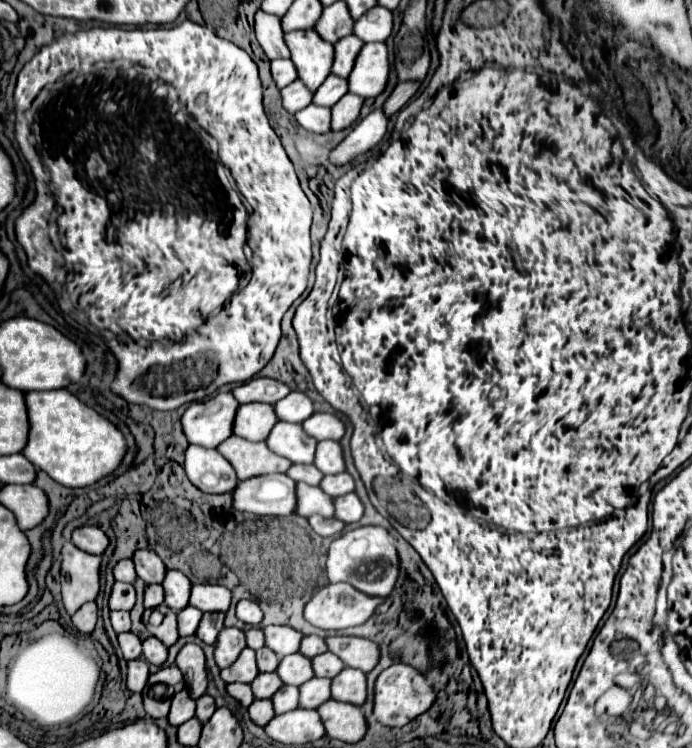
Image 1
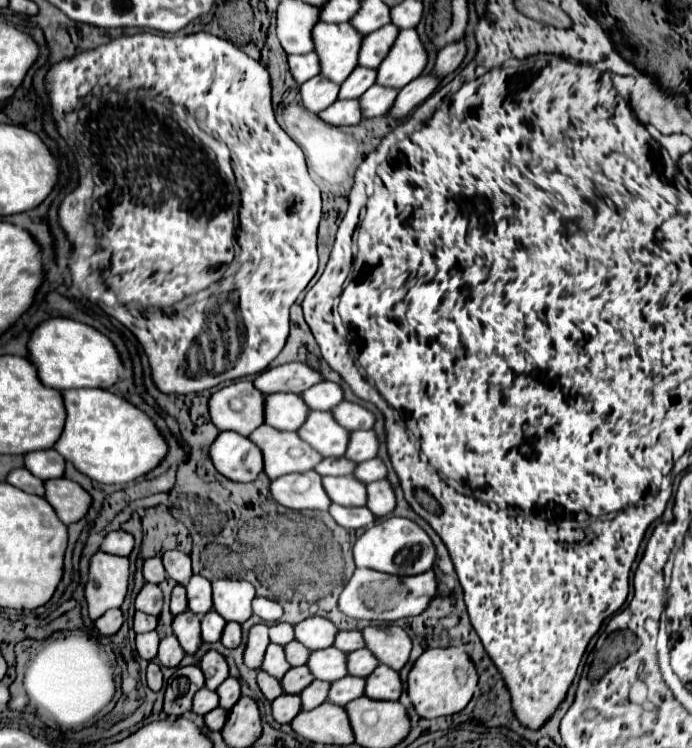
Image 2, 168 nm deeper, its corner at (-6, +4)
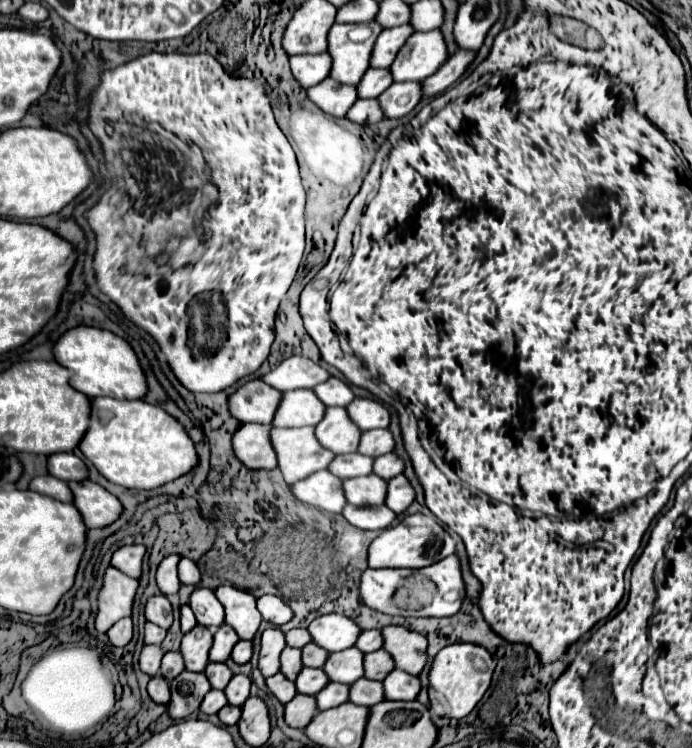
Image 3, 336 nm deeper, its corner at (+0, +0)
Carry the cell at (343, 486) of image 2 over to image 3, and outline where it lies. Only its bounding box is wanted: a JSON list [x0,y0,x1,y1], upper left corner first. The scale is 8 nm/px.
[344,474,388,506]

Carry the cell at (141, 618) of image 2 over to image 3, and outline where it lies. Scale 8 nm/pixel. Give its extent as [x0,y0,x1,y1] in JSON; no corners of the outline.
[144,622,166,644]

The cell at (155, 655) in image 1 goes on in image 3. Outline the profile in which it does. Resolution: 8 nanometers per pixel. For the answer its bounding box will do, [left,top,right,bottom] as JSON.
[160,652,184,680]

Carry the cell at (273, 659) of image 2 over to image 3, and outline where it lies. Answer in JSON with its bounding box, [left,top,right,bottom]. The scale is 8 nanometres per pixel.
[280,648,302,680]

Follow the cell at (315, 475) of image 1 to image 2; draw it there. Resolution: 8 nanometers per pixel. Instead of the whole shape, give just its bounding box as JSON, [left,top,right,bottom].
[314,458,354,476]

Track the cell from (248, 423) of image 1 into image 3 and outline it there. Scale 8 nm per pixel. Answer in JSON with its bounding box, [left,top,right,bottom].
[272,388,326,428]

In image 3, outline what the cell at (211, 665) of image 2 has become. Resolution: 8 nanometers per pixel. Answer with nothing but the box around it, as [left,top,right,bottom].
[204,662,232,690]

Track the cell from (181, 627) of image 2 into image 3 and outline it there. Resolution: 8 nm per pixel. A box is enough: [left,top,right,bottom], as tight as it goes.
[182,626,214,672]

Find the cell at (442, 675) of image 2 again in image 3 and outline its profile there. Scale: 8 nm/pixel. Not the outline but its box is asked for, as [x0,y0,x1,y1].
[430,644,494,718]

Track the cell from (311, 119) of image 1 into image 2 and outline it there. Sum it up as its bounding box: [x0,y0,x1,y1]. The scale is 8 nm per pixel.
[318,100,362,126]

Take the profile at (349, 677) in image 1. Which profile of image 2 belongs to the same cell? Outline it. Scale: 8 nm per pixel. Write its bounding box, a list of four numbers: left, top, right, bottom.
[364,664,402,700]

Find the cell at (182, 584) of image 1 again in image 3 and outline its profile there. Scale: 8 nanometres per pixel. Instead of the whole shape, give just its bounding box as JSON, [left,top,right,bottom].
[190,588,224,628]

